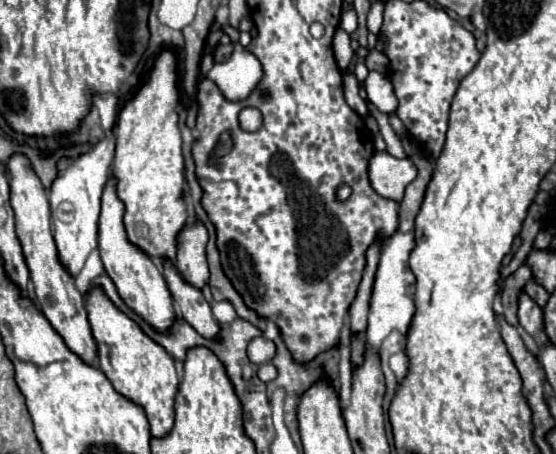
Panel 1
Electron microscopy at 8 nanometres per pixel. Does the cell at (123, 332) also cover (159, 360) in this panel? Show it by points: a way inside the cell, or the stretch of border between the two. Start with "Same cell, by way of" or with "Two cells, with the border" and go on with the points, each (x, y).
Same cell, by way of (140, 348)

